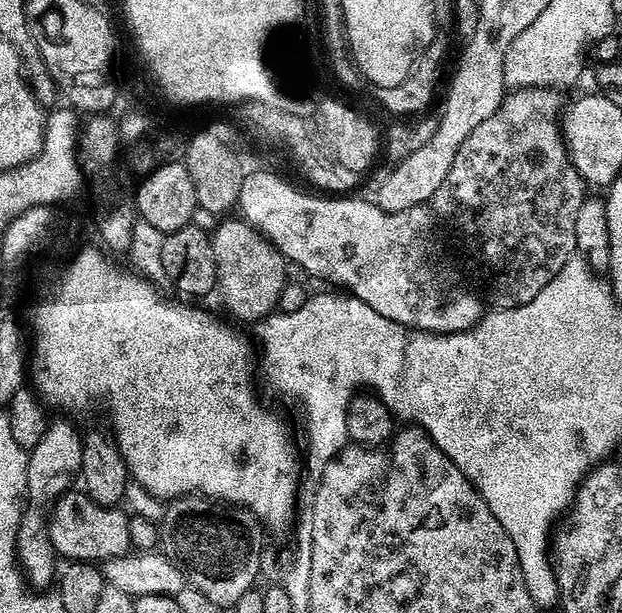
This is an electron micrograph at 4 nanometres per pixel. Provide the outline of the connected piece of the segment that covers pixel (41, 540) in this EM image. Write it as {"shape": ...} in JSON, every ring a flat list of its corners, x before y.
{"shape":[[67,418,53,420,42,435,42,440,38,441,38,445,32,447,28,454,27,489,16,538,16,556,28,585,38,591,49,588,46,586,51,581,53,584,58,571,58,556,49,537,48,515,53,503,73,486,82,461,83,438,79,429,77,431,64,419]]}

